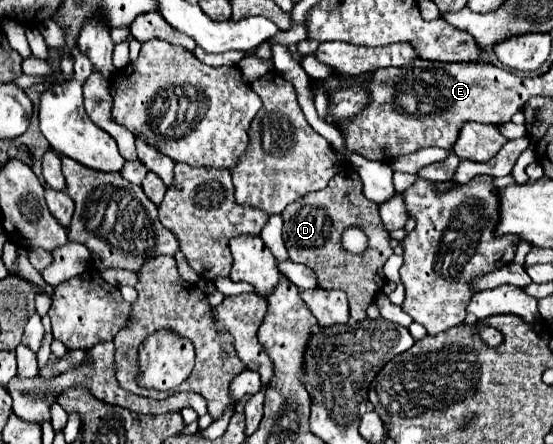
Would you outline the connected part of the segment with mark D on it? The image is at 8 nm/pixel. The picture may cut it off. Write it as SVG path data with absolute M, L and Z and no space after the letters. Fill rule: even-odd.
M342 169L332 177L326 189L318 193L304 195L302 199L290 203L282 211L284 219L284 245L290 261L304 263L314 269L318 287L322 289L342 289L348 295L350 317L356 321L366 319L366 309L374 303L376 293L382 291L386 277L382 267L386 259L394 253L390 247L390 237L380 221L378 205L368 201L362 193L362 181L354 169ZM348 227L360 227L368 237L368 249L362 257L354 257L342 247L342 231Z

